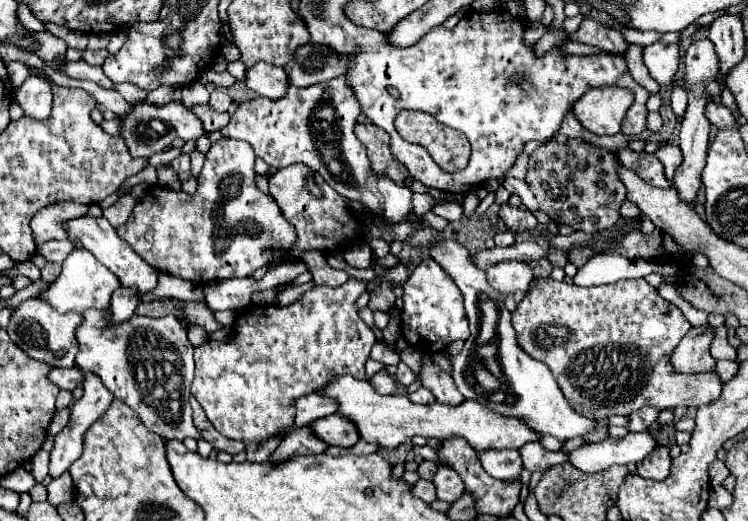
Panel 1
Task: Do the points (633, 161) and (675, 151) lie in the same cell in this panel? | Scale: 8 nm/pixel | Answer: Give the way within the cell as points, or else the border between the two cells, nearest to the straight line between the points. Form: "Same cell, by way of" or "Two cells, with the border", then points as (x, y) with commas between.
Two cells, with the border (654, 152), (654, 155), (663, 163), (665, 176), (667, 177), (667, 180), (672, 183)

